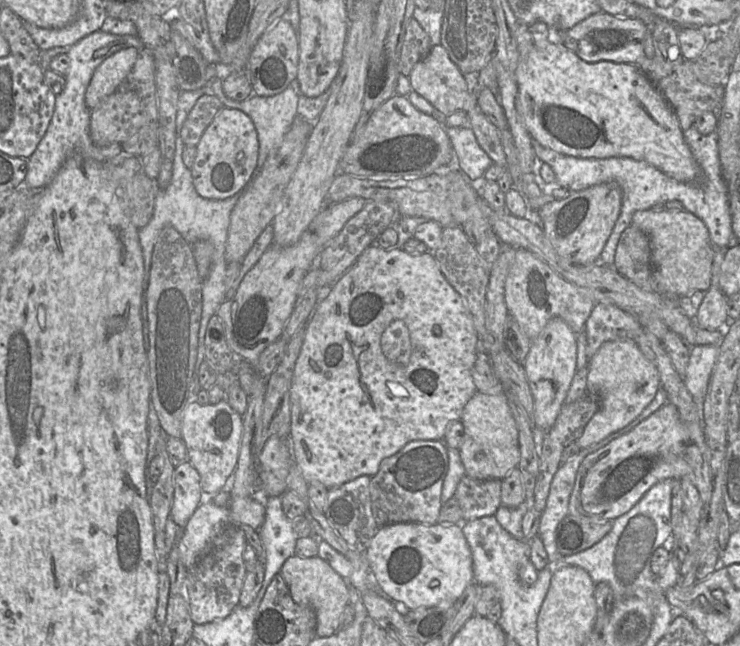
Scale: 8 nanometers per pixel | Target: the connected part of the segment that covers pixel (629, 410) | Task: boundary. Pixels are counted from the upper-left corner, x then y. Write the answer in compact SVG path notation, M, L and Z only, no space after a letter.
M634 340L604 343L588 363L587 394L596 396L600 406L576 441L580 450L629 425L652 402L660 387L657 368L646 359Z

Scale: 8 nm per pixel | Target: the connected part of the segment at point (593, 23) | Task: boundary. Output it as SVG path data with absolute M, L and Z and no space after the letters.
M604 11L593 14L561 34L561 44L582 60L590 63L611 61L636 64L645 56L644 38L648 26L637 18L621 18Z

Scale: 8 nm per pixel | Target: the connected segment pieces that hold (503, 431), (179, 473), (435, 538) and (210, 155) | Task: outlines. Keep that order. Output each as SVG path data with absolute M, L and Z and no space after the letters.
M476 391L465 404L460 421L464 426L464 440L459 454L468 477L502 480L517 468L520 460L518 430L504 392L492 395Z
M188 461L175 467L174 496L169 516L181 529L200 505L201 493L198 471Z
M395 523L380 527L372 538L368 548L365 551L367 561L369 563L370 572L375 576L378 584L383 591L396 601L403 602L410 610L415 610L419 607L437 606L442 601L456 601L464 590L474 582L473 558L470 546L463 534L462 525L426 525L421 523Z
M223 107L196 145L191 173L197 193L210 200L226 199L241 193L259 171L258 154L259 140L252 119L243 111Z

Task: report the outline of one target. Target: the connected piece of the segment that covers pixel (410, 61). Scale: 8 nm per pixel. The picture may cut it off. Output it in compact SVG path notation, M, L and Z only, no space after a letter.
M410 18L405 26L405 35L399 55L399 71L409 76L413 67L423 59L431 50L429 35L421 24L414 18Z

